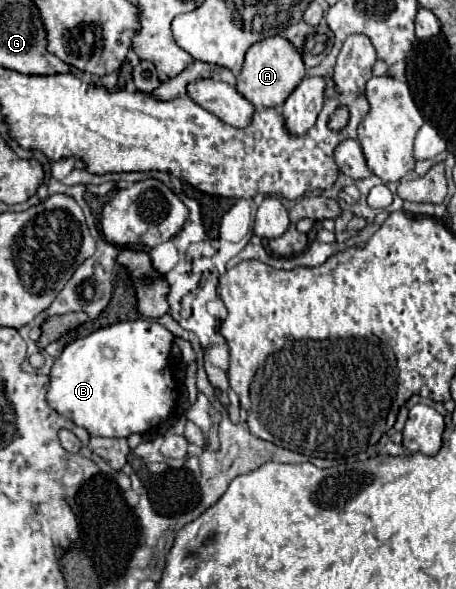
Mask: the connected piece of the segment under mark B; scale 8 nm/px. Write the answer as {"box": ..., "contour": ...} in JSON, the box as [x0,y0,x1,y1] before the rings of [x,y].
{"box":[47,320,175,438],"contour":[[[133,320],[95,330],[63,348],[51,368],[47,404],[85,428],[89,436],[127,438],[161,424],[175,406],[175,388],[165,374],[173,336],[157,322]]]}

